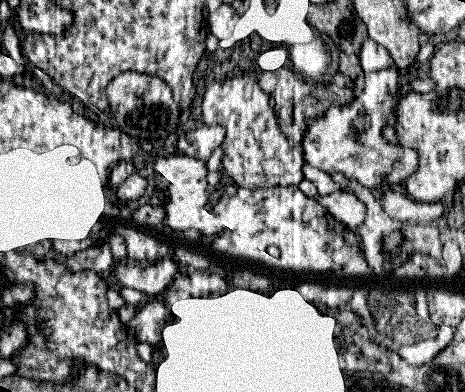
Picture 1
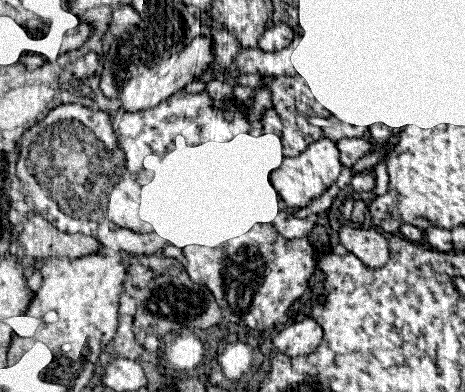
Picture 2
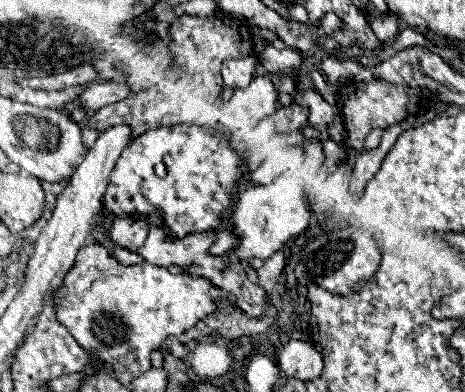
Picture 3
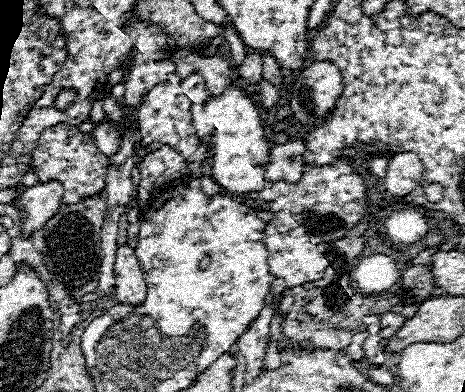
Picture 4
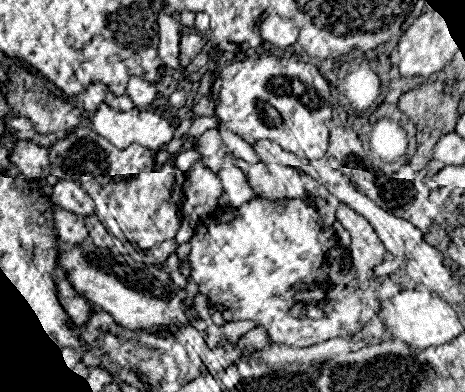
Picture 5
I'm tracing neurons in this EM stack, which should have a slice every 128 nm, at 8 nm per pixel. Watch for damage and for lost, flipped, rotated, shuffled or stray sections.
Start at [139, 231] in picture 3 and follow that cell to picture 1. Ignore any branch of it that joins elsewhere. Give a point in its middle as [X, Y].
[351, 212]

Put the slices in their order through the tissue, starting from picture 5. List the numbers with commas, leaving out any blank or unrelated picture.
5, 2, 4, 1, 3

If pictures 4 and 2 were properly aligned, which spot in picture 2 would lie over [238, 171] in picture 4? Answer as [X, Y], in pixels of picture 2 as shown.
[284, 179]

